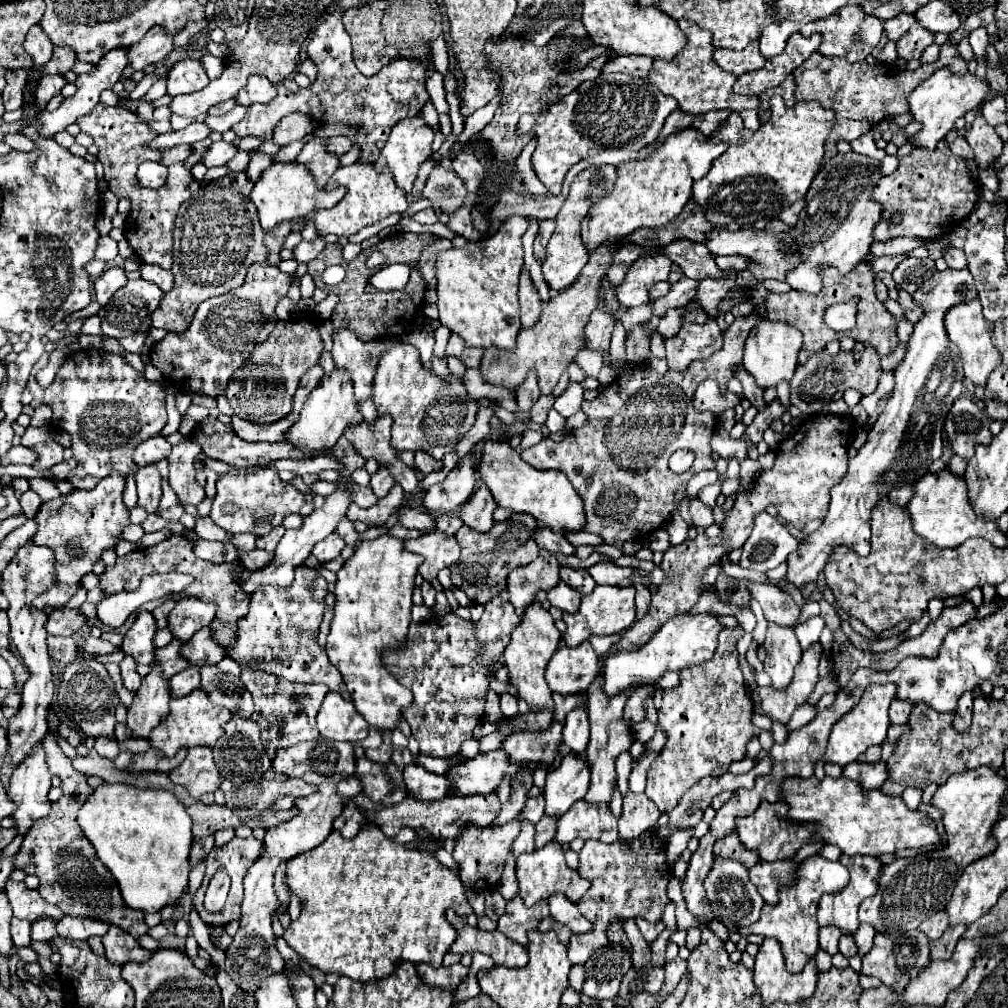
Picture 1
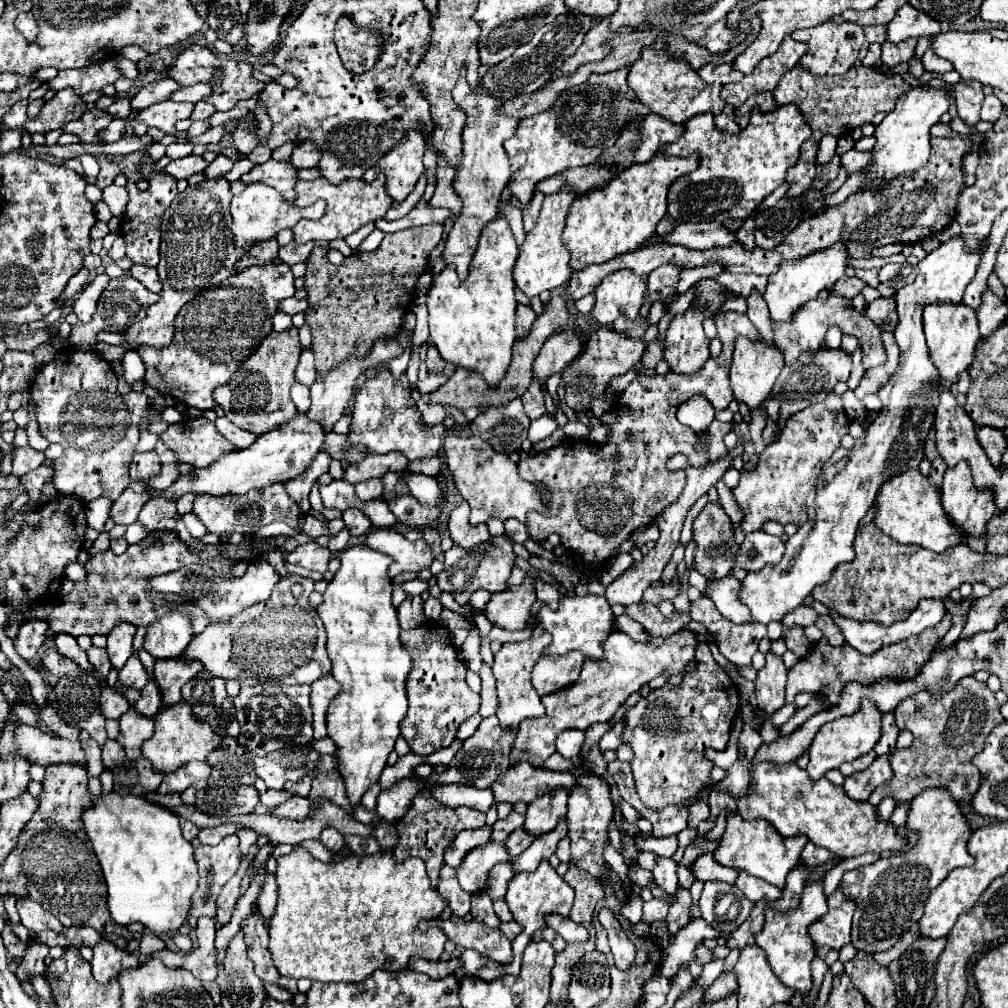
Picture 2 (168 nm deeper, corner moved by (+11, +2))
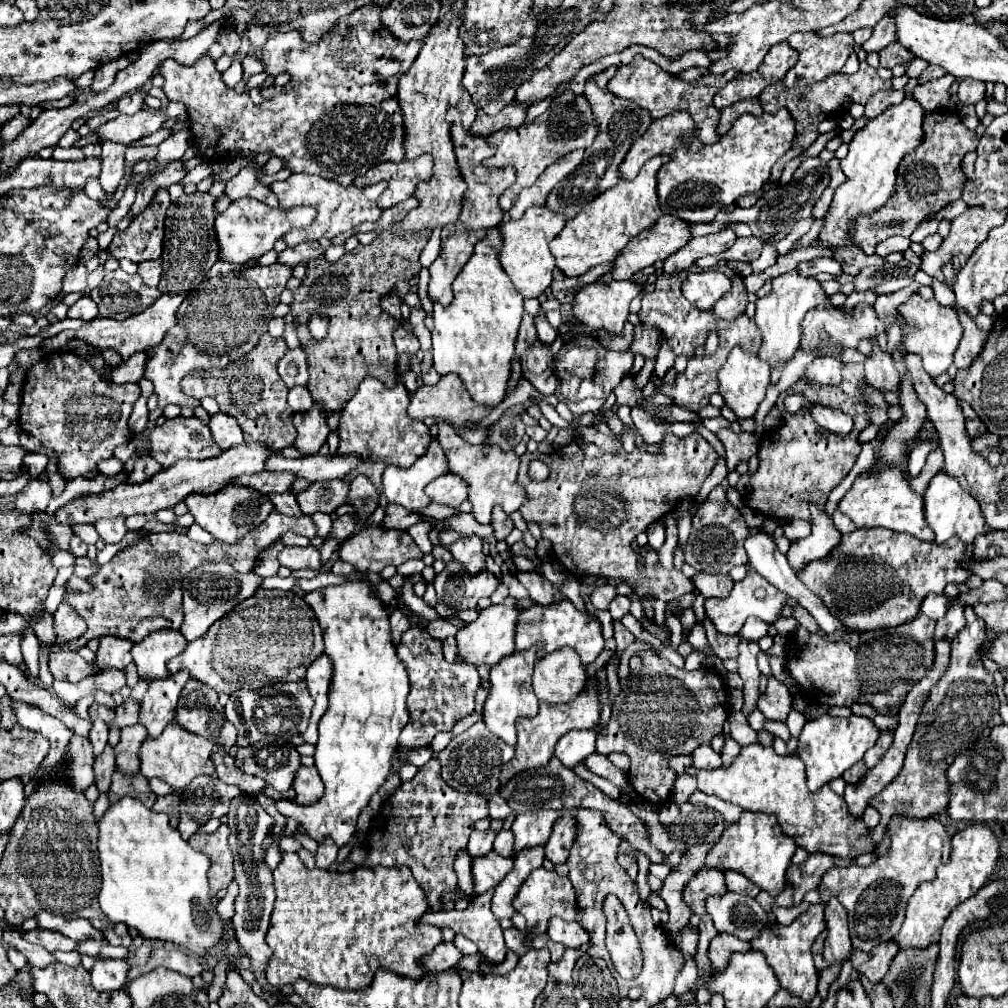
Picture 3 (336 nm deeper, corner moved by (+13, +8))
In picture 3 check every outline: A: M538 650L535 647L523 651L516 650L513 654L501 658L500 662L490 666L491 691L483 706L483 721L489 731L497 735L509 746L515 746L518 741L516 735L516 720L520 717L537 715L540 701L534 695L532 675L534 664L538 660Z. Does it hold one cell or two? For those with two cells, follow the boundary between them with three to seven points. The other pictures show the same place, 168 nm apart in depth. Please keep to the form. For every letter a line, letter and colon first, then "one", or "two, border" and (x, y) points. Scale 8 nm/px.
A: one

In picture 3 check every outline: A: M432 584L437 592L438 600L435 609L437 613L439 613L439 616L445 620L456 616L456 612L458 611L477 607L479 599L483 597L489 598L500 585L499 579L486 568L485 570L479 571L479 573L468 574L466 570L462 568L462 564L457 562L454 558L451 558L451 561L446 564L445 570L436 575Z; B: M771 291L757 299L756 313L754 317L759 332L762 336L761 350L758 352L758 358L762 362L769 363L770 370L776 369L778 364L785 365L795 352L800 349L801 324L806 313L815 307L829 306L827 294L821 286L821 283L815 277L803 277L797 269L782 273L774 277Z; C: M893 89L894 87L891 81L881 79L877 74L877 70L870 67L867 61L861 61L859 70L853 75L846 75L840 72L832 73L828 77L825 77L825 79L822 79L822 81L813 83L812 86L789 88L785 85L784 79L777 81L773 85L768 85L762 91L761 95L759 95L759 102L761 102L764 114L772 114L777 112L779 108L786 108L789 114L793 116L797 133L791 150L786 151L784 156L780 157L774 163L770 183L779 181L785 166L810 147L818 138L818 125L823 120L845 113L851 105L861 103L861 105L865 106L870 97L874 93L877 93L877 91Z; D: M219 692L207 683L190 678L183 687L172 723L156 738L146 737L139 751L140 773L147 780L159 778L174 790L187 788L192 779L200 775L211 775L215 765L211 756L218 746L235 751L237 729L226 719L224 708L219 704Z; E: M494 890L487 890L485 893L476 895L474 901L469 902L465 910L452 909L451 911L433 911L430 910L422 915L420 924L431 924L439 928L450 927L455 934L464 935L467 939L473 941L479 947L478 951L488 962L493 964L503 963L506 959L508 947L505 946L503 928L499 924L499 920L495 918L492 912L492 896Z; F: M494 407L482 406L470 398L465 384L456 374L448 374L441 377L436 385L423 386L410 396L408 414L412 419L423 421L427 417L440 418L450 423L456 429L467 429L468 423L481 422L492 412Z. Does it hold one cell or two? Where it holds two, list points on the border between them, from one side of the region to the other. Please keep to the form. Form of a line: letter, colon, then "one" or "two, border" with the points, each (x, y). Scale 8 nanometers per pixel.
A: one
B: one
C: one
D: two, border (174, 720), (190, 732), (213, 740), (218, 745)
E: one
F: one

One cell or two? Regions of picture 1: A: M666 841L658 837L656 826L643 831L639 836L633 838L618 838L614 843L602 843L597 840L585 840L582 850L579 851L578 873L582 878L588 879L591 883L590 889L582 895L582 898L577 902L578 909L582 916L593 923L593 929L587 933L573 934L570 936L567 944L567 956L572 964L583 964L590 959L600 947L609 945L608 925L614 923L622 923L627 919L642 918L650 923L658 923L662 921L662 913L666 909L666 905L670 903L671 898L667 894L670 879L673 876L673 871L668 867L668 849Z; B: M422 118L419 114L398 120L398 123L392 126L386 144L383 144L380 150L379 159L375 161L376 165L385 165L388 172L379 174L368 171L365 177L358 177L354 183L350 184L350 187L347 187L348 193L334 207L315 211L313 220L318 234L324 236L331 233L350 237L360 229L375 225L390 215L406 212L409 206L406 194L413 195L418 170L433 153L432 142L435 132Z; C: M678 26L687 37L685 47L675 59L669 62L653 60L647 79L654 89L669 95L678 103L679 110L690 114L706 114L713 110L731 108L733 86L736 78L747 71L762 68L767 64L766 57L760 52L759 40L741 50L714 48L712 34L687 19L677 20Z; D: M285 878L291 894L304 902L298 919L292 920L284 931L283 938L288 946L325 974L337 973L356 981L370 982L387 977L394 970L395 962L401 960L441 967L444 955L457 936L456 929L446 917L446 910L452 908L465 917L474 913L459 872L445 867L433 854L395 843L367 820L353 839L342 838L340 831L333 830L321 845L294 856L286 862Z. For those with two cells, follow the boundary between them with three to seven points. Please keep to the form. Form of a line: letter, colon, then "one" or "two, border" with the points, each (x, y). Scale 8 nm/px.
A: one
B: two, border (387, 172), (395, 184), (407, 193)
C: two, border (715, 48), (712, 53), (713, 59), (735, 78)
D: one

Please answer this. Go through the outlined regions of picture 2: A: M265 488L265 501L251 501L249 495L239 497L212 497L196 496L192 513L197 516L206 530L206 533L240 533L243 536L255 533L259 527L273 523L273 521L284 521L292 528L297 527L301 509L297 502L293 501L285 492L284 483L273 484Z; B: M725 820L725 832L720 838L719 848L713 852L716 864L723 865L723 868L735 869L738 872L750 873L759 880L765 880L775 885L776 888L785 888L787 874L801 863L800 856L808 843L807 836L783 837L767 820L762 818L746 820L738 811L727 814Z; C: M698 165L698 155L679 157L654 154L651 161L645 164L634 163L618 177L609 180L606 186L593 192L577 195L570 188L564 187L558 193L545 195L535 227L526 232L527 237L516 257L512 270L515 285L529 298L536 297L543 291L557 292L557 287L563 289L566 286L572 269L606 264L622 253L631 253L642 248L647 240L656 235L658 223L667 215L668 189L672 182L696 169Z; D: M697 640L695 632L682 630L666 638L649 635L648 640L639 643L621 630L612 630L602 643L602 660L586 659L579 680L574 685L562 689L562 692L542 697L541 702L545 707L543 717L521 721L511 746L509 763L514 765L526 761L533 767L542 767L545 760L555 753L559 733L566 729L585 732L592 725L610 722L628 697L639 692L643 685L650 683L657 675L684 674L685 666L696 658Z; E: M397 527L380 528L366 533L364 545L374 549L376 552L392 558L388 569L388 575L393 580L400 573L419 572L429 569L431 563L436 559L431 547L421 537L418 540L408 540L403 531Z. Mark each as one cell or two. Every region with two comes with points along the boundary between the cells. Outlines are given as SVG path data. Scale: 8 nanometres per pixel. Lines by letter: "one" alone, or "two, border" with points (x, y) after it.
A: one
B: one
C: two, border (577, 196), (568, 209), (561, 234), (562, 244), (570, 254), (571, 269)
D: one
E: one

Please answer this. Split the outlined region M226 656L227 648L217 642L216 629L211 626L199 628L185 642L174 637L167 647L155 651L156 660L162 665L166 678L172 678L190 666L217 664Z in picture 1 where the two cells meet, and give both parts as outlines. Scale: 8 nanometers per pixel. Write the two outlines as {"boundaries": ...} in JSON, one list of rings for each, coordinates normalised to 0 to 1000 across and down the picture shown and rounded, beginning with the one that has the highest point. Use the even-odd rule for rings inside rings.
{"boundaries":[[[[209,621],[200,622],[193,626],[189,634],[183,637],[180,647],[188,656],[189,661],[197,662],[204,659],[215,659],[225,651],[225,643],[215,637],[214,624]]],[[[173,632],[166,642],[154,646],[155,655],[161,660],[165,673],[171,673],[173,669],[189,661],[188,656],[185,654],[184,650],[181,650],[181,641],[183,641],[183,637]]]]}

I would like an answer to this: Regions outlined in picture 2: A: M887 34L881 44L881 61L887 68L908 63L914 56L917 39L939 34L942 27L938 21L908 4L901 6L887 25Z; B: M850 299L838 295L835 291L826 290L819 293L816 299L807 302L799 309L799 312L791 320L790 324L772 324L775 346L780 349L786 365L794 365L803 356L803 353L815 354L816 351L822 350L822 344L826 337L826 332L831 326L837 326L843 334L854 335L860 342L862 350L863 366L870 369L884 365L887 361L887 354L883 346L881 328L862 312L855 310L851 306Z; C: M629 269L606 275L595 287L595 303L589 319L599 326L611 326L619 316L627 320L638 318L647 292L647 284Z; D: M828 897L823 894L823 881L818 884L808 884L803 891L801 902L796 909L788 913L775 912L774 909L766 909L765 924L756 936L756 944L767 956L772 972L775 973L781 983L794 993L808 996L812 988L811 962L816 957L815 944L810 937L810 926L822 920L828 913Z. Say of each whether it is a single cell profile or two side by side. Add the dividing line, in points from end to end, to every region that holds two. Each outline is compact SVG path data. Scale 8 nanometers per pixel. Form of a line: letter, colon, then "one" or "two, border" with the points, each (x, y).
A: two, border (917, 38), (910, 37), (897, 43), (884, 41)
B: one
C: one
D: one

